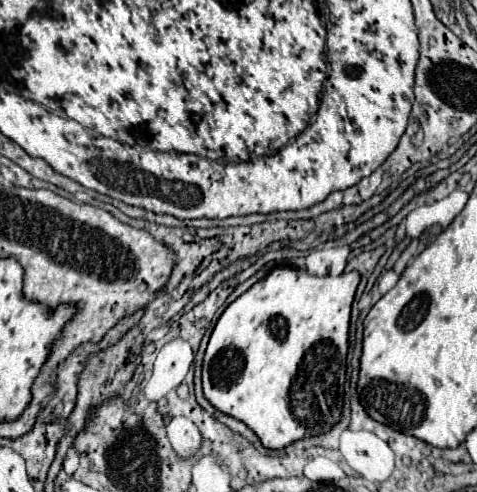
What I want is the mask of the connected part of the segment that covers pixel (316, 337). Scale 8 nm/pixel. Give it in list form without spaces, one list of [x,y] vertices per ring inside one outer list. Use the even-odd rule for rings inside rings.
[[[277,266],[233,300],[217,320],[203,358],[205,398],[221,412],[245,422],[265,448],[285,448],[305,436],[331,430],[341,418],[349,314],[359,272],[311,276],[301,268]]]

